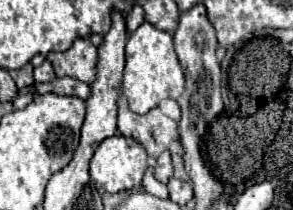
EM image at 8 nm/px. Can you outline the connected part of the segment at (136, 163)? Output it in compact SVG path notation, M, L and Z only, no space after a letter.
M126 136L106 138L90 160L90 178L96 188L106 192L122 192L140 186L148 168L146 150Z

